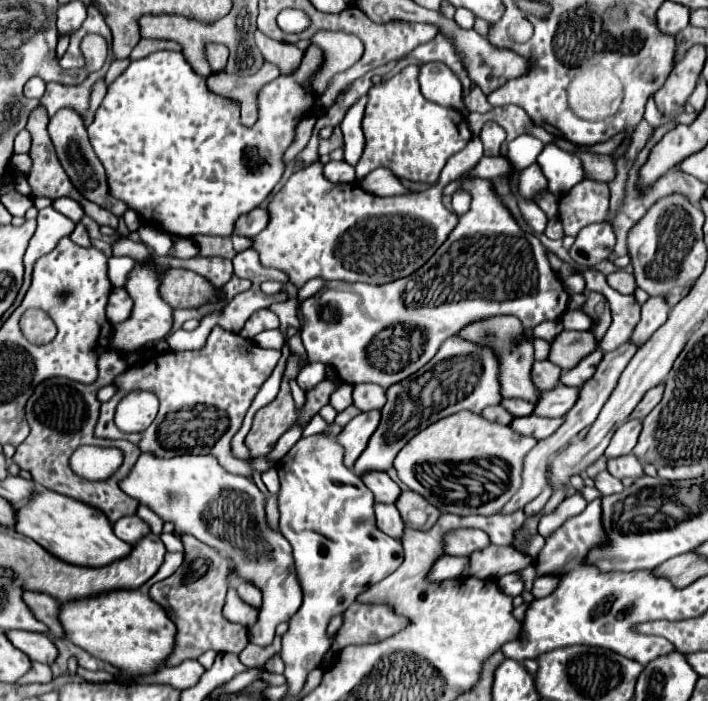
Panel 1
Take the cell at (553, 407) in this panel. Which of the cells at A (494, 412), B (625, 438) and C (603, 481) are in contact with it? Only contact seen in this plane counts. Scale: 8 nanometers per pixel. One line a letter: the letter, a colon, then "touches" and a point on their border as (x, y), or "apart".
A: apart
B: apart
C: apart

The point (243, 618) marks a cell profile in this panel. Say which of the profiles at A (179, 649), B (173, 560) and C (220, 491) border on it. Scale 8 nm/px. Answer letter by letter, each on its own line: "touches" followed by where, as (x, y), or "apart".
A: touches (225, 614)
B: apart
C: touches (256, 620)

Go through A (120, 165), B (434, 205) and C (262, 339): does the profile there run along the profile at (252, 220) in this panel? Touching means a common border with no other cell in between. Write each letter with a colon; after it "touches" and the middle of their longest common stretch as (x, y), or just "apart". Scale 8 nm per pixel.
A: touches (241, 215)
B: touches (264, 226)
C: apart

